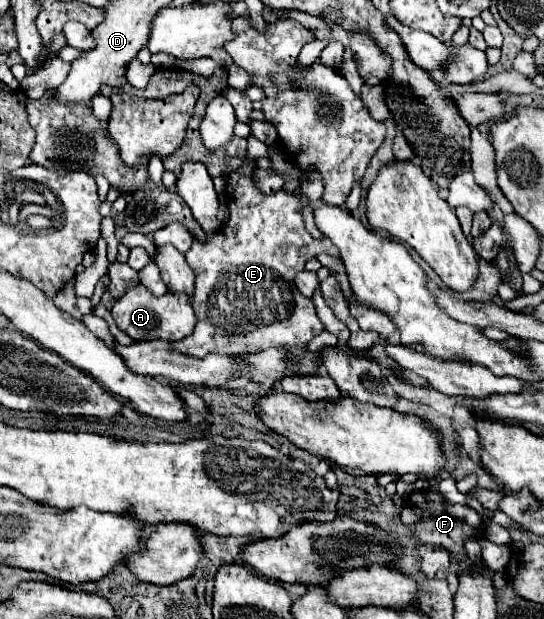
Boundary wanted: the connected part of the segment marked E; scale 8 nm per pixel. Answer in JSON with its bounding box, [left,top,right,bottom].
[173,158,341,358]

